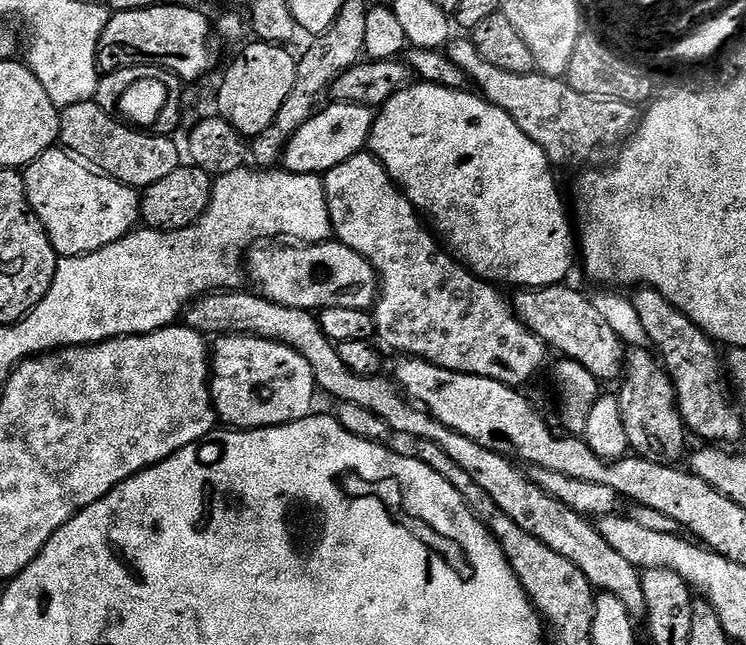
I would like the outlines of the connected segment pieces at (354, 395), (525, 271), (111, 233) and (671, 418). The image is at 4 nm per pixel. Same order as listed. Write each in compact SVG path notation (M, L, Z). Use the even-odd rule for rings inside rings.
M221 290L209 292L199 296L193 304L188 305L182 313L182 320L187 327L211 334L216 332L217 337L222 336L257 336L273 340L279 344L290 346L310 362L310 370L314 370L317 389L328 396L333 396L333 401L342 404L353 404L362 406L362 410L374 410L386 426L392 428L393 433L401 432L404 436L412 436L413 441L425 440L426 442L438 442L470 478L474 478L477 486L482 486L490 498L494 498L494 506L515 522L522 526L526 534L538 538L554 554L562 554L562 558L574 562L582 574L592 584L593 589L600 592L614 594L626 606L626 610L632 617L640 618L647 610L646 597L643 594L641 569L635 568L606 538L602 538L599 527L589 517L570 510L558 498L550 498L542 486L538 486L528 476L523 467L517 466L505 453L495 452L486 446L478 446L478 442L466 438L466 434L458 434L450 430L450 426L442 426L425 408L421 408L407 399L399 387L391 379L384 380L383 375L363 376L354 374L346 362L338 354L336 345L322 330L319 319L309 309L295 308L294 306L282 306L272 300L249 290ZM512 464L513 465L512 465ZM520 467L520 468L515 468Z
M409 83L408 87L398 90L385 104L380 105L376 112L372 133L368 139L368 148L372 155L382 162L392 183L404 193L404 197L416 208L417 213L426 217L427 223L434 229L435 235L446 245L447 251L455 256L469 272L475 272L477 276L500 286L513 284L513 289L516 290L549 288L555 284L565 283L569 279L568 271L572 268L574 224L568 221L564 200L560 197L555 182L552 181L551 170L553 171L553 169L550 167L548 155L542 150L542 146L538 146L533 140L526 138L526 134L522 134L518 122L514 122L514 118L510 118L510 114L506 110L502 110L498 105L490 103L483 96L471 91L455 92L446 86L437 84Z
M63 147L47 148L34 162L23 169L24 185L30 206L42 222L57 257L84 256L87 252L102 250L110 242L118 242L137 227L140 220L141 193L128 184L118 182L113 176L103 175L79 161Z
M647 347L627 349L624 371L618 387L620 392L618 391L616 401L622 418L622 426L626 430L629 449L637 456L657 460L665 466L679 461L676 459L680 455L681 457L685 455L686 429L676 401L676 388L667 372L658 363L657 357Z

